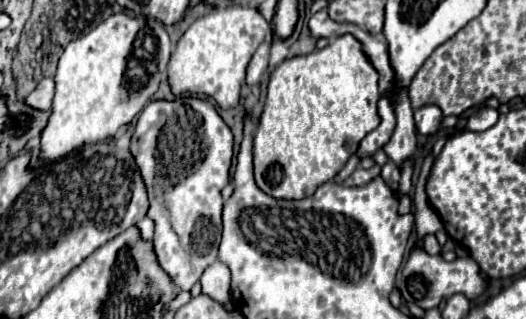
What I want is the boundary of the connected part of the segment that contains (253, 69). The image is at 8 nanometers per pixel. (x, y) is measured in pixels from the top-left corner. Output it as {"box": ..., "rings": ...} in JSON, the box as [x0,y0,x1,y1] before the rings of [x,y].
{"box":[246,40,270,84],"rings":[[[270,40],[262,42],[258,46],[258,50],[254,52],[250,64],[248,64],[248,72],[246,72],[246,82],[248,84],[258,84],[262,74],[266,72],[268,68],[268,56],[270,56]]]}

